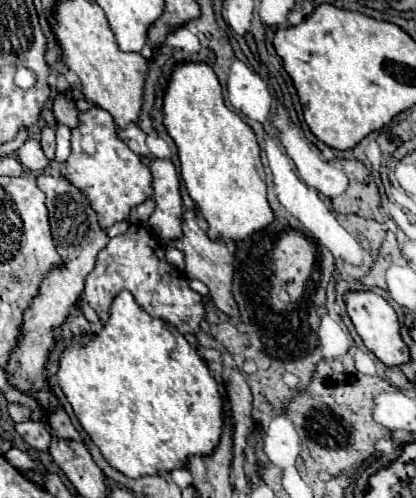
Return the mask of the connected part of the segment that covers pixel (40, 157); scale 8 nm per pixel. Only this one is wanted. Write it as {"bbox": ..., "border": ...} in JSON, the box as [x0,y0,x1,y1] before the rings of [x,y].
{"bbox":[18,139,50,171],"border":[[[28,139],[20,149],[18,149],[18,161],[28,167],[30,171],[42,171],[50,165],[50,161],[44,157],[42,147],[36,139]]]}

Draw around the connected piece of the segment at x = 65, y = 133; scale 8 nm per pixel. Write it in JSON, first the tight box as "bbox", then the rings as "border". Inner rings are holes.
{"bbox":[56,125,70,163],"border":[[[66,125],[56,127],[56,161],[64,163],[70,155],[70,129]]]}

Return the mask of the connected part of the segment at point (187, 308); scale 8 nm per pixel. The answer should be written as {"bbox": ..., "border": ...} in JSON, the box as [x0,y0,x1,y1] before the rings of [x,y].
{"bbox":[84,225,204,333],"border":[[[130,225],[128,229],[130,231],[110,239],[108,245],[98,253],[96,267],[84,283],[84,299],[98,313],[98,317],[106,321],[112,299],[126,289],[136,297],[146,313],[168,321],[180,333],[200,331],[200,321],[204,319],[202,295],[192,291],[188,287],[188,279],[166,261],[164,245],[152,235],[150,229],[142,225]]]}

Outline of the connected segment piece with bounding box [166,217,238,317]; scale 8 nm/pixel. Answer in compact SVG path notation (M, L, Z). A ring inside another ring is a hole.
M202 217L200 219L184 219L182 221L182 231L184 231L182 237L172 239L166 245L174 247L174 249L180 249L184 253L184 259L186 259L184 275L188 279L200 279L202 283L206 283L206 287L210 289L214 305L220 311L224 311L226 315L236 317L238 315L238 305L236 305L236 301L232 297L232 275L234 275L234 263L232 261L234 261L234 257L232 257L232 253L226 249L226 245L222 241L208 239L202 225L206 225L206 221Z

